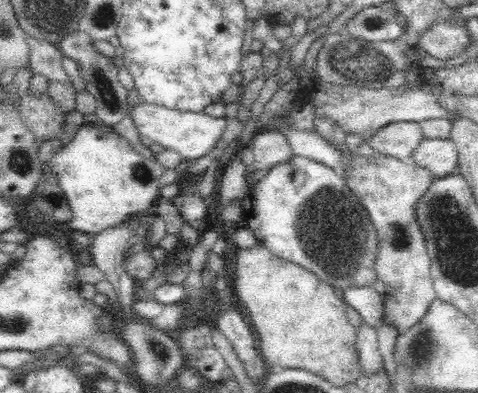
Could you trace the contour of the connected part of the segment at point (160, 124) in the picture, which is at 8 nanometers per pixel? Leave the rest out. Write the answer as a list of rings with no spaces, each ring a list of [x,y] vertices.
[[[142,102],[134,106],[132,118],[142,139],[157,142],[163,148],[178,152],[187,162],[208,154],[216,146],[226,128],[226,117],[211,118],[204,112],[183,112]]]

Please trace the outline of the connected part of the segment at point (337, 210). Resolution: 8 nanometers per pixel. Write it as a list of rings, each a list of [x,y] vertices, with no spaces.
[[[294,155],[288,162],[272,166],[262,180],[249,188],[247,197],[241,200],[243,220],[252,232],[274,256],[296,263],[312,271],[320,280],[333,286],[338,292],[349,286],[372,286],[377,280],[375,254],[377,248],[374,225],[358,198],[348,189],[342,175],[321,162]]]

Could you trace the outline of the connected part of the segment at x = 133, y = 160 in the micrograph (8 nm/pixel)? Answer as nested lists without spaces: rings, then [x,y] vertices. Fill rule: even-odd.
[[[84,124],[68,144],[62,144],[61,148],[52,154],[44,167],[58,175],[59,186],[72,209],[73,216],[67,222],[68,226],[72,230],[88,234],[91,238],[106,228],[134,220],[136,216],[144,214],[146,210],[152,210],[160,198],[159,179],[166,172],[166,167],[154,156],[146,158],[140,155],[117,132],[104,134],[102,131],[92,129]]]

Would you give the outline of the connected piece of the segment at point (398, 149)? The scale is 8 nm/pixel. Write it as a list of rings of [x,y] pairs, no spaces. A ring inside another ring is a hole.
[[[394,122],[378,130],[367,142],[376,153],[410,161],[423,138],[419,123]]]

